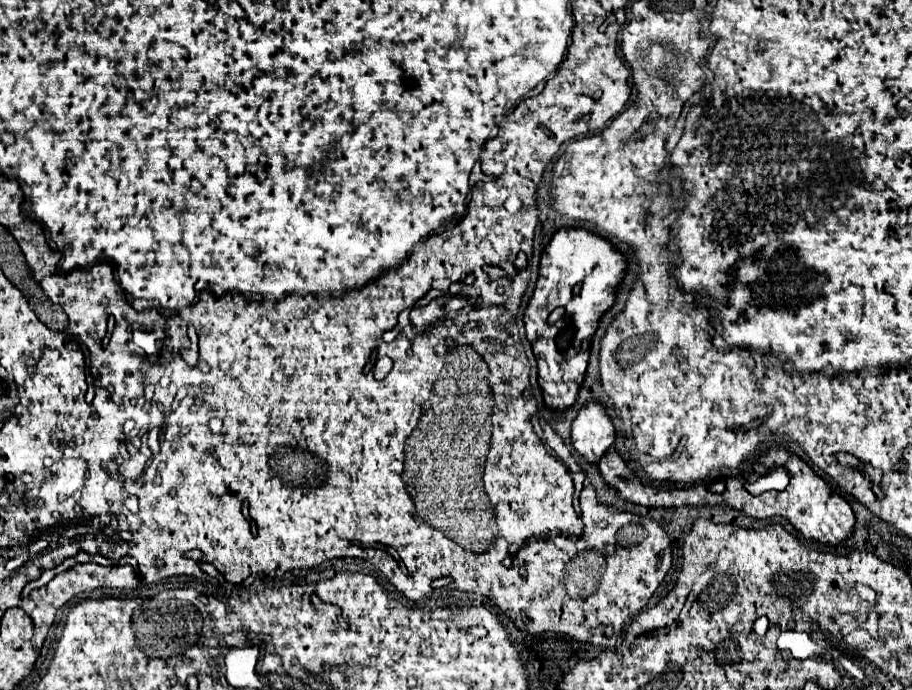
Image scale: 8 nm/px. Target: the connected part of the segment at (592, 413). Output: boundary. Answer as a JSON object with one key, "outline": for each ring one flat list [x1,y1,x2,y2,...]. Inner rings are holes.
{"outline":[[589,401,573,421,571,443,587,463,599,463,615,441,615,429,603,405]]}

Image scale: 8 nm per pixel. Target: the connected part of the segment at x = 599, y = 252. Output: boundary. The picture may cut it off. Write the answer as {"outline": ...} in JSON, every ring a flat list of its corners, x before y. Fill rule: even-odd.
{"outline":[[559,229,553,239,549,241,549,245,545,247,543,255,541,255,539,265,539,277,537,277,537,285,535,285,535,293,529,299,529,305,525,309,525,329,527,329,527,339,533,345,533,353,537,359,537,369,539,369,539,387,543,393,543,401,549,409,569,409,575,405,577,395,579,395,579,387,583,383,583,375,587,369,587,359,589,355,581,353,581,343,583,341,591,341,599,317,613,305,615,301,615,289,619,285,619,281,625,275,625,257,603,237,593,235,585,229],[563,307,563,315,561,319,553,321,549,319,549,315,557,309],[571,331,571,341,567,349,559,349,559,335]]}

